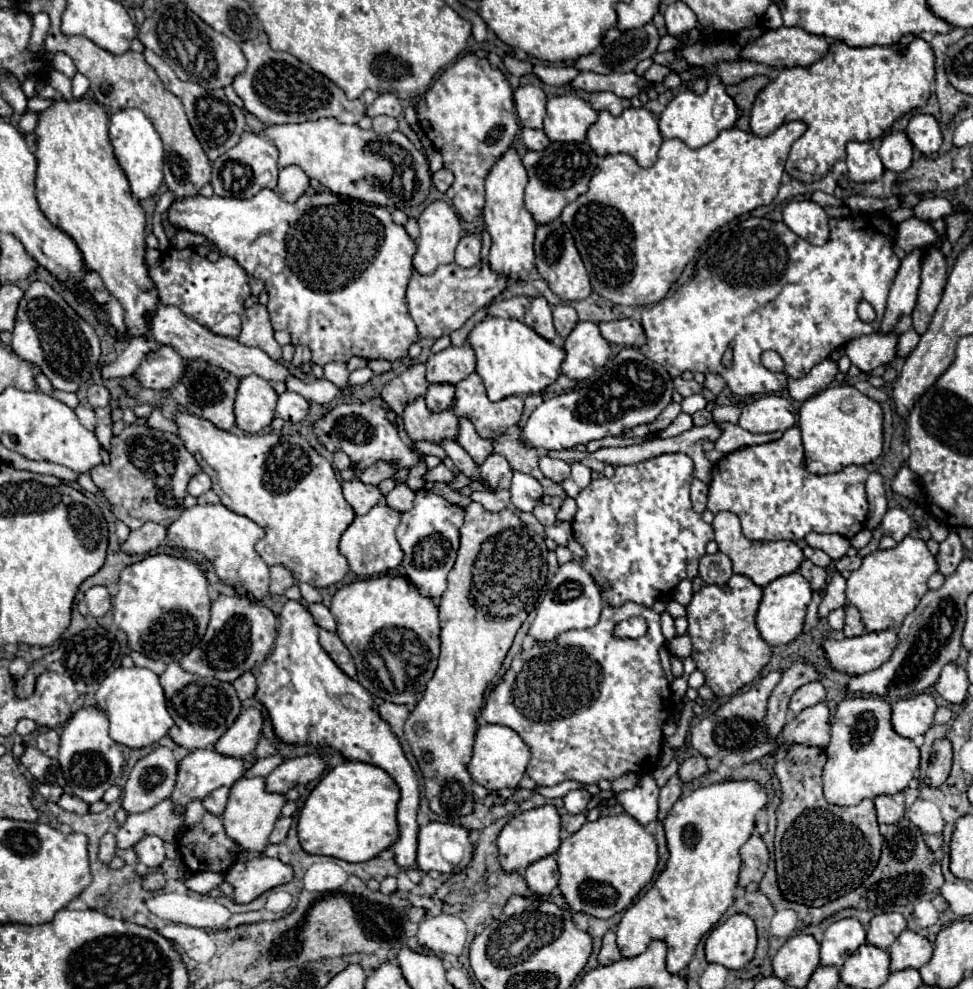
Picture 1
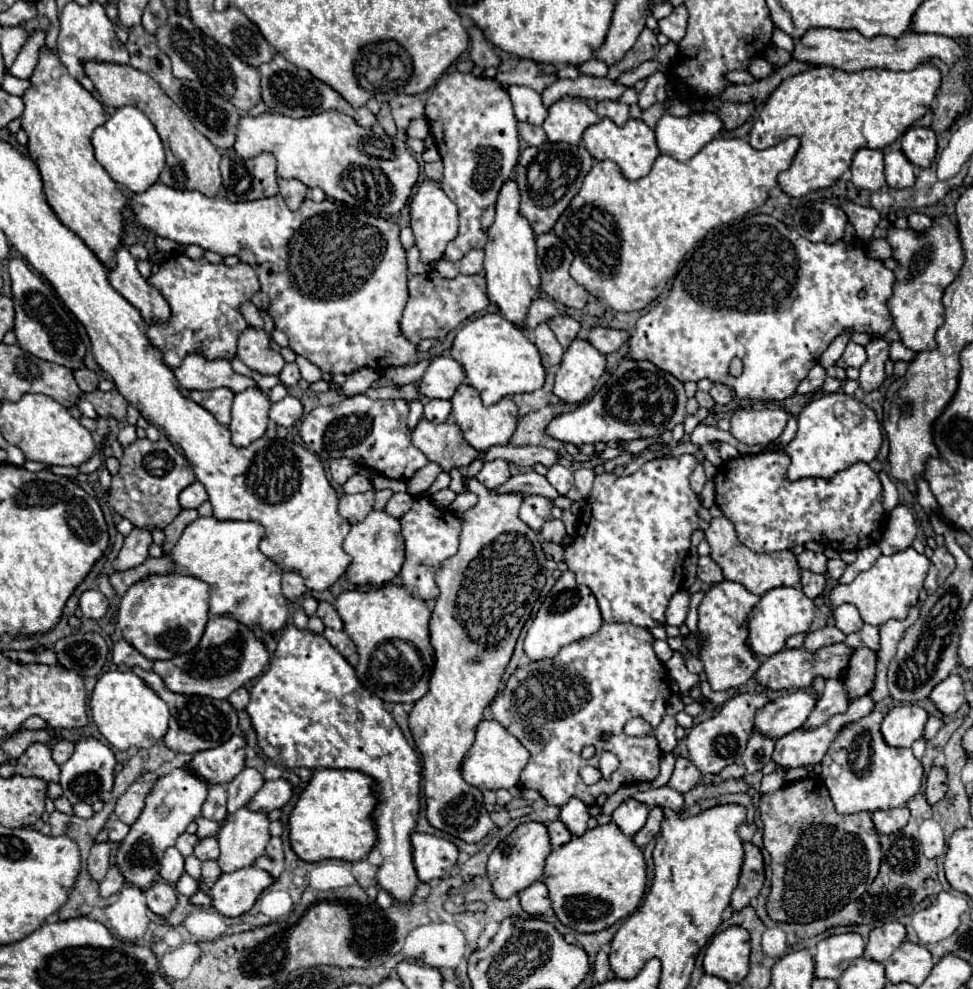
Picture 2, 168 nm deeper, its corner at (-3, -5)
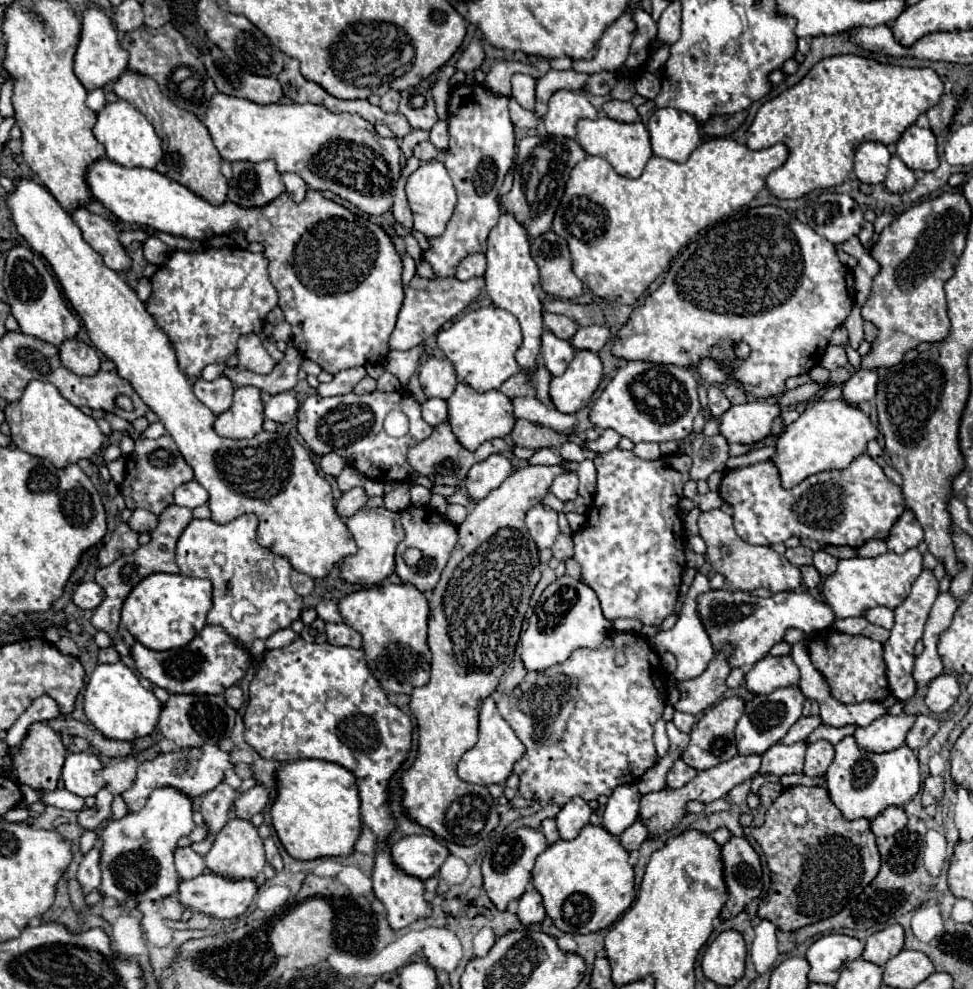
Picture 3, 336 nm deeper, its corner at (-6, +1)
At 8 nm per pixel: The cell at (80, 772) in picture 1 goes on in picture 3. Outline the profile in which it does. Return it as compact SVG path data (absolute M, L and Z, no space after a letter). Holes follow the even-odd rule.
M70 753L62 767L64 787L78 797L96 795L104 787L100 771L102 763L94 753Z

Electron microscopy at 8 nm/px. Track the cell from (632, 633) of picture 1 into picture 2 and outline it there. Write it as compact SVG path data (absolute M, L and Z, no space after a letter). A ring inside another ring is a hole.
M683 455L647 461L629 477L615 477L611 473L595 477L585 511L577 525L577 537L565 549L565 561L577 575L577 581L585 583L593 591L605 623L631 623L651 629L665 621L667 603L681 589L681 569L691 549L691 533L695 529L707 531L709 527L709 523L699 517L701 501L689 487L689 475L695 467L695 457Z

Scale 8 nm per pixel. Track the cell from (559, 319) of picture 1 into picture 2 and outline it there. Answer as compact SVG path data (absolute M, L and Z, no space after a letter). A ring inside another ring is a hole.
M555 315L551 321L549 321L549 327L553 329L553 333L557 335L559 343L563 347L569 347L569 343L577 337L581 325L577 319L569 317L569 315Z

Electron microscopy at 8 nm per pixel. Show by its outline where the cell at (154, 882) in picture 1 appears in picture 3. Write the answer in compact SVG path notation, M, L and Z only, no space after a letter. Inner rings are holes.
M166 897L166 899L162 899L160 903L158 903L158 911L160 911L160 915L164 917L164 919L180 919L182 917L182 911L184 911L184 907L178 903L178 899L176 897Z

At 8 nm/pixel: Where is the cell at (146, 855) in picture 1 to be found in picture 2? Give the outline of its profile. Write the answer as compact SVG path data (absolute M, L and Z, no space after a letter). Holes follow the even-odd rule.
M169 847L163 855L163 861L161 861L161 869L159 869L159 875L169 881L169 883L175 883L183 873L183 855L175 849L175 847Z

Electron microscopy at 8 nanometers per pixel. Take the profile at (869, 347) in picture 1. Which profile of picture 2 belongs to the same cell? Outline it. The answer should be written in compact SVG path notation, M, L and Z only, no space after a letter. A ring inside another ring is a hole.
M849 341L847 349L845 349L845 353L841 355L841 359L837 361L837 365L843 367L843 369L847 369L847 367L855 367L855 369L859 369L865 361L867 361L867 353L865 353L865 349L863 349L861 345L855 345L855 343Z

